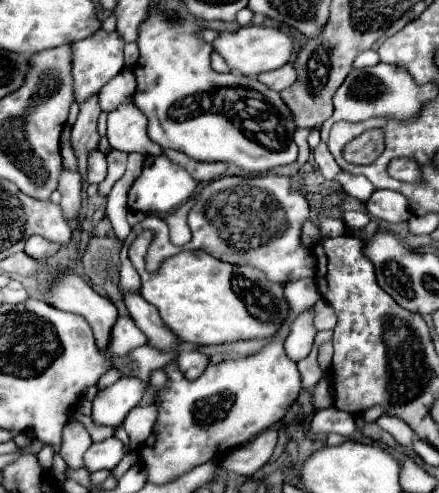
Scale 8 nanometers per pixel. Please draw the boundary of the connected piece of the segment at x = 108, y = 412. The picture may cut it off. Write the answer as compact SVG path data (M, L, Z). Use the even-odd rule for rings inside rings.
M119 378L113 386L99 390L93 400L91 420L97 426L119 426L131 408L143 398L145 386L137 378Z

